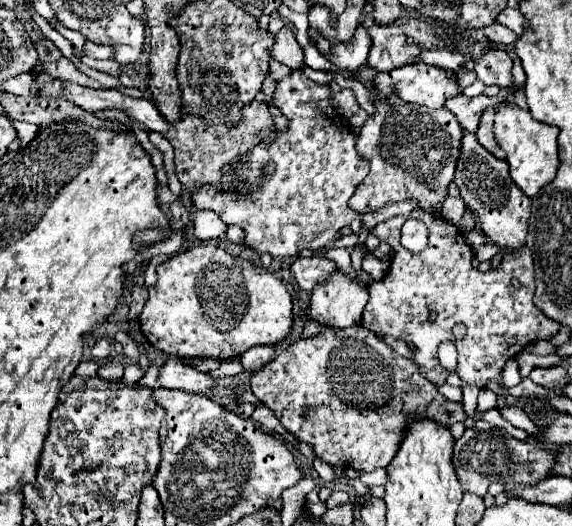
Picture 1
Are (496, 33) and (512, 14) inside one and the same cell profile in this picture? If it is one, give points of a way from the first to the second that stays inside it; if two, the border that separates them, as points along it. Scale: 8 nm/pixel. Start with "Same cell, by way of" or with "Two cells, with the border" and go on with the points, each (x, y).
Two cells, with the border (497, 22), (501, 23), (502, 25), (505, 25), (508, 29), (511, 29), (514, 33), (517, 33), (519, 36)

